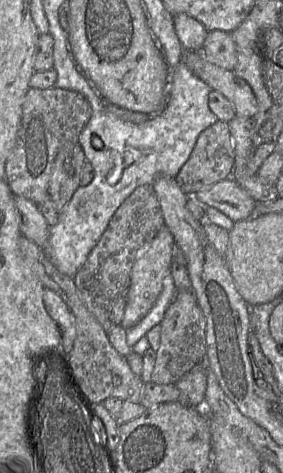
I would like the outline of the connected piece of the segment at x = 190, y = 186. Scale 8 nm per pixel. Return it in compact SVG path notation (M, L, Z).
M218 120L201 132L189 159L174 179L181 190L189 196L231 177L234 161L235 150L229 122Z

